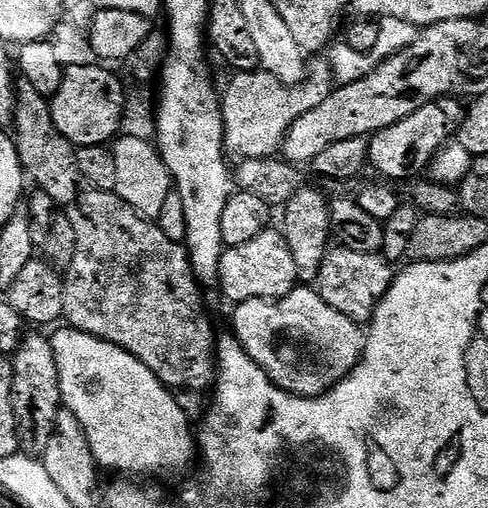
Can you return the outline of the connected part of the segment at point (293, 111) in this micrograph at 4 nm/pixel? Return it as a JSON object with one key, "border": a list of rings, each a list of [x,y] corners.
{"border":[[[317,60],[321,61],[315,62],[314,65],[312,62],[311,68],[308,70],[305,80],[302,81],[299,85],[285,85],[279,79],[275,79],[270,73],[264,71],[237,71],[232,74],[234,77],[230,79],[229,86],[226,87],[225,93],[223,89],[223,96],[220,98],[221,114],[225,120],[225,148],[230,154],[238,153],[236,156],[241,159],[247,157],[271,157],[274,156],[274,154],[276,154],[278,150],[282,148],[282,146],[284,146],[285,132],[293,126],[297,119],[303,115],[307,115],[307,111],[311,111],[311,107],[319,107],[319,103],[323,103],[323,99],[327,99],[327,95],[331,95],[335,88],[333,71],[329,68],[328,60]]]}

